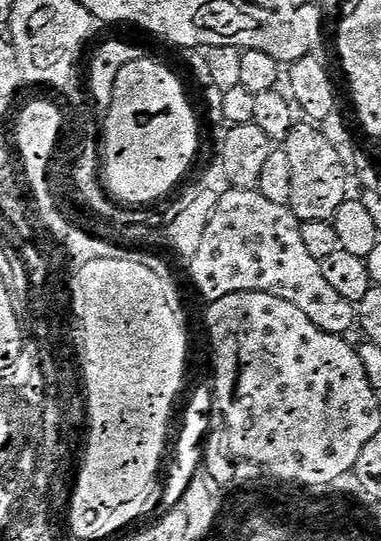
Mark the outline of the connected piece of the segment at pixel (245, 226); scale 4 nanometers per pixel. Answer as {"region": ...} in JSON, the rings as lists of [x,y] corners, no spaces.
{"region":[[[224,188],[219,193],[219,202],[211,213],[209,223],[201,235],[201,243],[195,254],[189,258],[191,265],[191,281],[195,289],[207,303],[217,299],[225,299],[225,295],[234,293],[264,293],[277,299],[285,299],[285,303],[293,303],[313,327],[334,337],[343,337],[357,325],[356,302],[344,297],[328,283],[325,275],[321,275],[321,263],[309,255],[301,240],[301,223],[293,215],[290,205],[273,203],[265,199],[258,189]]]}

